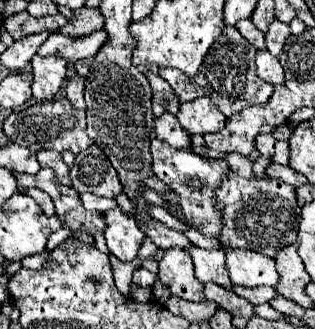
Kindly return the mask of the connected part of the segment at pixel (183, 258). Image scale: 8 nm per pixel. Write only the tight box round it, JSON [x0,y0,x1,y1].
[159,249,205,301]

